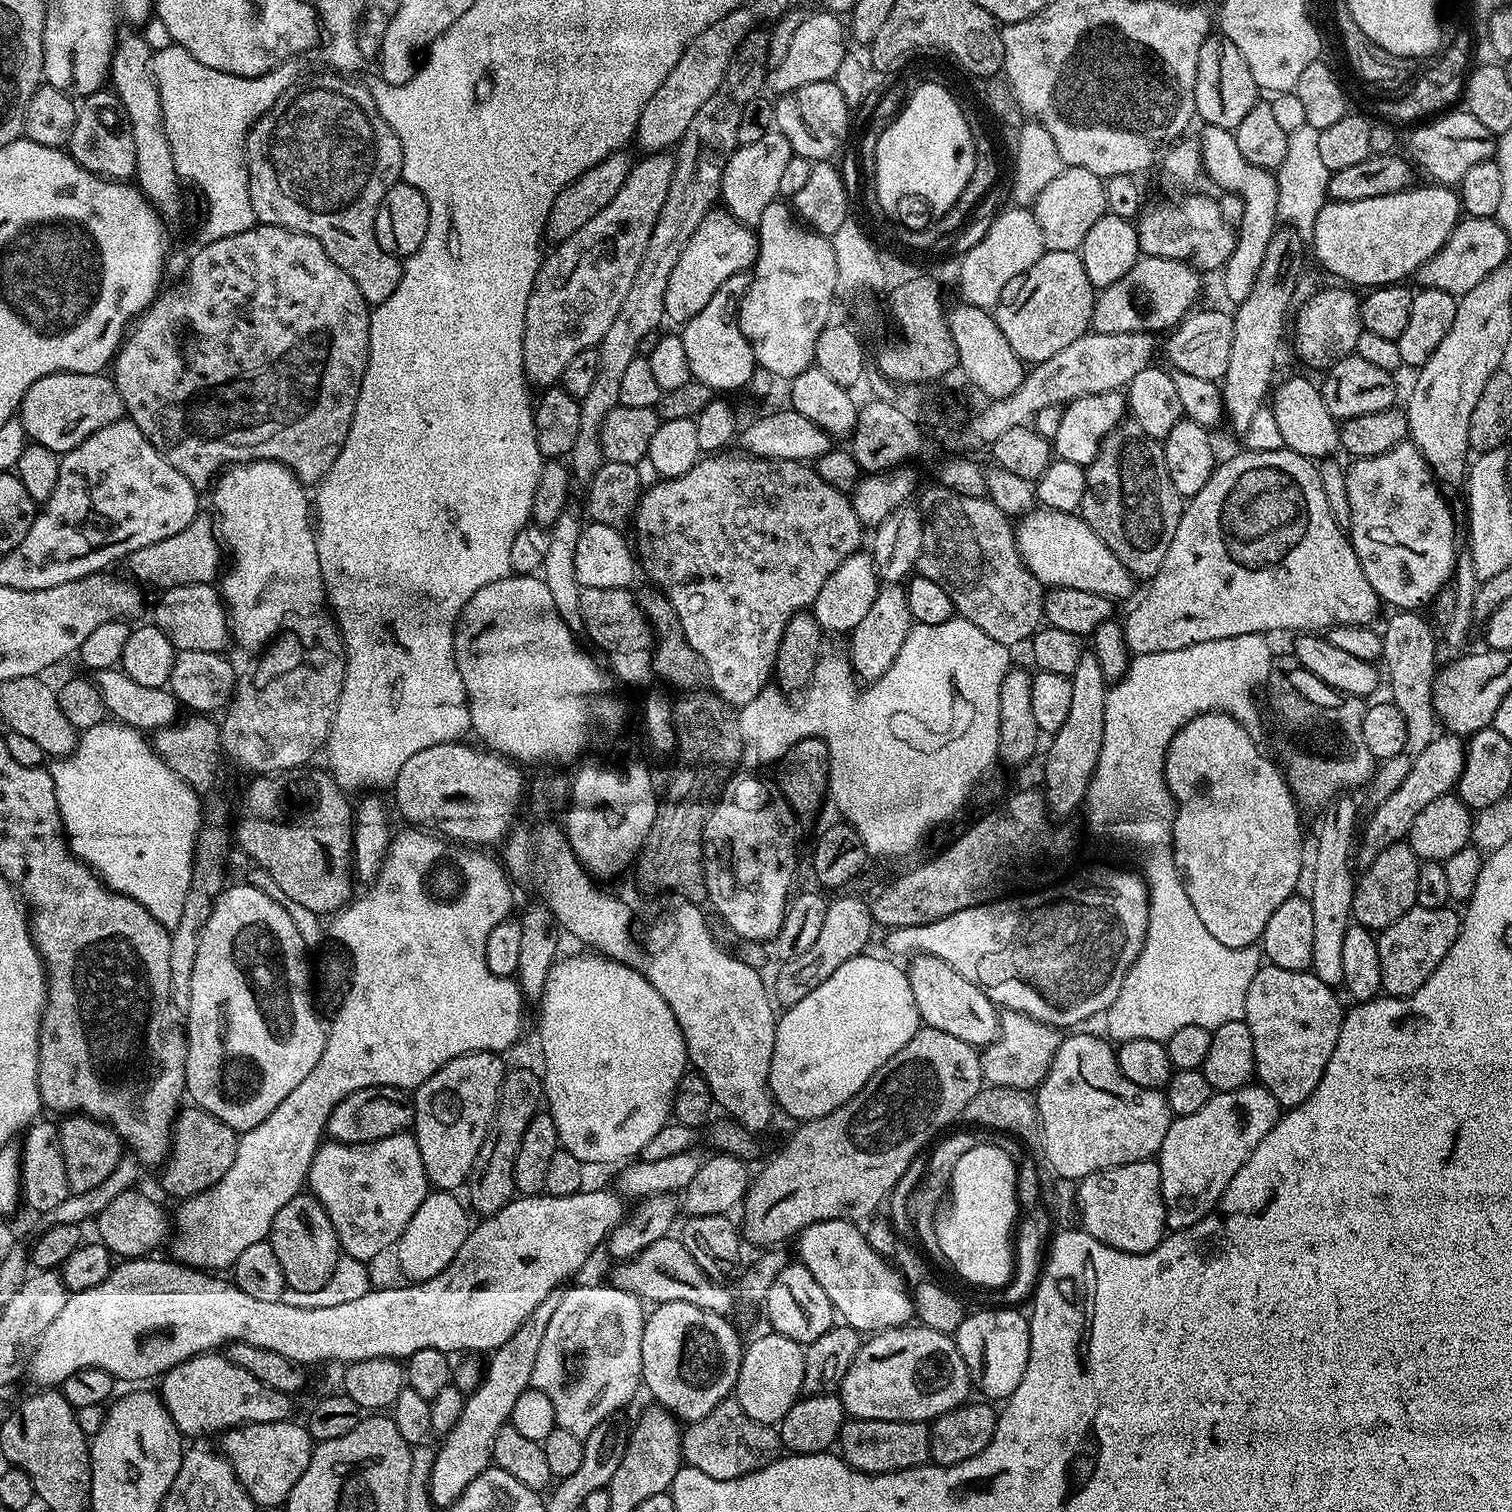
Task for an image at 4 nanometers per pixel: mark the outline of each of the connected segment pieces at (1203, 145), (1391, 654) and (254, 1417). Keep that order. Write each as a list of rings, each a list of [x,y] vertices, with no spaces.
[[[1205,125],[1202,130],[1198,143],[1203,175],[1209,176],[1220,192],[1237,192],[1246,206],[1246,214],[1242,217],[1240,227],[1235,229],[1234,254],[1230,254],[1222,269],[1224,292],[1232,299],[1231,303],[1237,305],[1242,303],[1246,294],[1250,294],[1250,290],[1254,290],[1254,278],[1258,278],[1262,258],[1266,258],[1266,246],[1270,246],[1270,238],[1277,230],[1278,186],[1275,175],[1269,169],[1254,166],[1254,162],[1248,162],[1242,157],[1231,129]]]
[[[1396,610],[1391,613],[1388,625],[1382,628],[1384,638],[1383,667],[1386,669],[1386,688],[1392,691],[1391,703],[1402,710],[1402,718],[1406,718],[1406,743],[1399,754],[1383,761],[1375,769],[1370,780],[1373,801],[1384,800],[1402,784],[1406,774],[1410,774],[1410,766],[1414,766],[1414,758],[1430,746],[1430,742],[1438,734],[1438,717],[1432,705],[1432,682],[1438,671],[1438,636],[1432,633],[1433,625],[1420,617],[1416,610]]]
[[[215,1351],[205,1352],[202,1356],[195,1356],[174,1366],[164,1373],[159,1384],[160,1401],[166,1406],[174,1426],[178,1426],[184,1438],[204,1436],[207,1432],[220,1434],[229,1428],[246,1424],[292,1420],[294,1416],[293,1397],[289,1393],[262,1386],[254,1374],[246,1374],[242,1366],[234,1366],[227,1355]]]

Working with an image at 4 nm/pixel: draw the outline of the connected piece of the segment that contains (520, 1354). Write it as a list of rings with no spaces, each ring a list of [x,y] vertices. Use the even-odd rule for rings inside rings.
[[[557,1290],[546,1294],[538,1306],[534,1306],[534,1314],[502,1342],[487,1357],[486,1367],[480,1383],[467,1393],[458,1422],[449,1432],[443,1433],[440,1448],[435,1449],[434,1466],[430,1470],[428,1496],[437,1509],[447,1510],[450,1505],[492,1464],[492,1447],[498,1430],[505,1427],[512,1419],[514,1404],[524,1391],[530,1388],[531,1375],[534,1372],[534,1362],[537,1361],[538,1350],[542,1350],[542,1338],[546,1338],[546,1330],[550,1318],[554,1318],[554,1310],[562,1302],[564,1292]]]

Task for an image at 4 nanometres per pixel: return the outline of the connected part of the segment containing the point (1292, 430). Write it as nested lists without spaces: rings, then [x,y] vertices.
[[[1294,376],[1278,388],[1271,393],[1270,407],[1284,439],[1283,447],[1309,458],[1331,457],[1335,453],[1332,451],[1340,448],[1340,430],[1337,420],[1326,410],[1319,387],[1304,376]]]

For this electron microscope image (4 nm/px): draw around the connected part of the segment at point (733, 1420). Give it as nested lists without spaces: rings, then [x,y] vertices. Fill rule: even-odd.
[[[729,1398],[718,1402],[710,1414],[701,1420],[693,1420],[683,1429],[680,1441],[680,1455],[683,1463],[694,1470],[702,1470],[702,1474],[710,1474],[710,1478],[715,1480],[737,1480],[751,1472],[762,1470],[771,1460],[777,1459],[781,1455],[782,1445],[780,1433],[771,1424],[754,1422],[746,1410],[734,1398]]]

